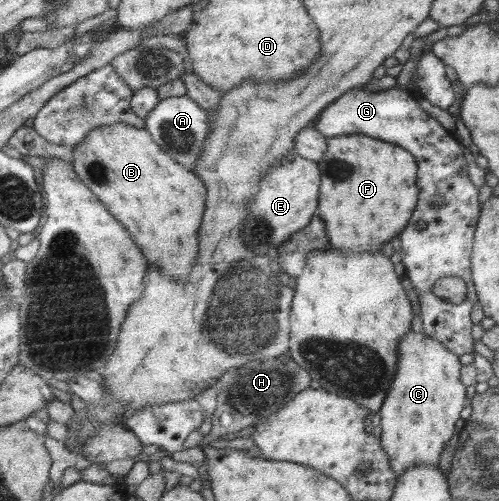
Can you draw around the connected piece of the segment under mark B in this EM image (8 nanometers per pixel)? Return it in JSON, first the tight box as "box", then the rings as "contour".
{"box":[71,122,205,282],"contour":[[[125,122],[93,129],[87,141],[71,149],[78,177],[129,229],[136,244],[145,249],[145,257],[155,257],[151,265],[186,282],[197,255],[197,227],[205,203],[204,182],[165,153],[149,130]]]}

